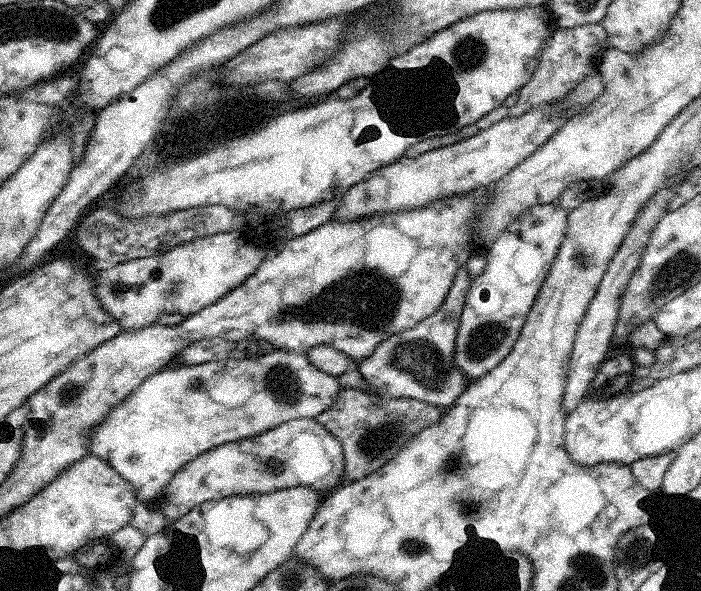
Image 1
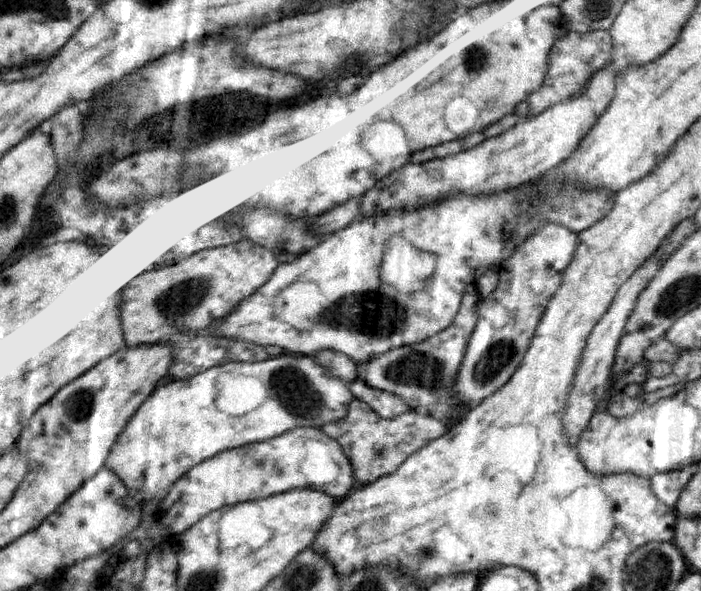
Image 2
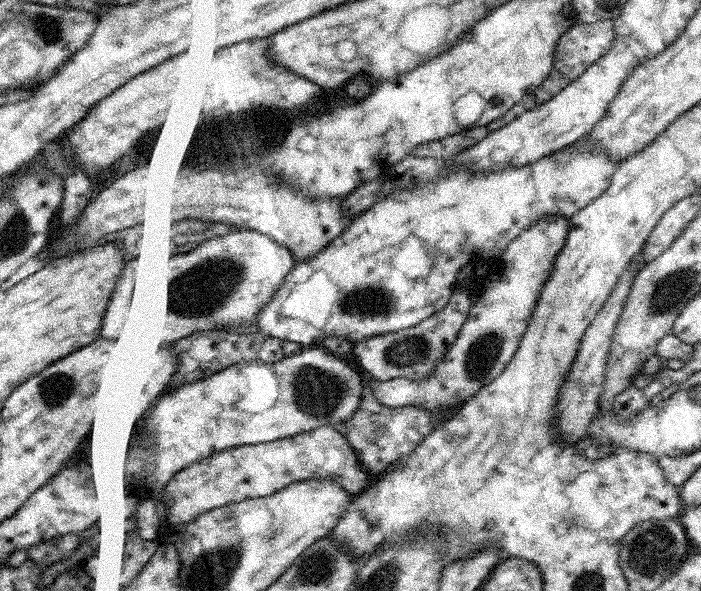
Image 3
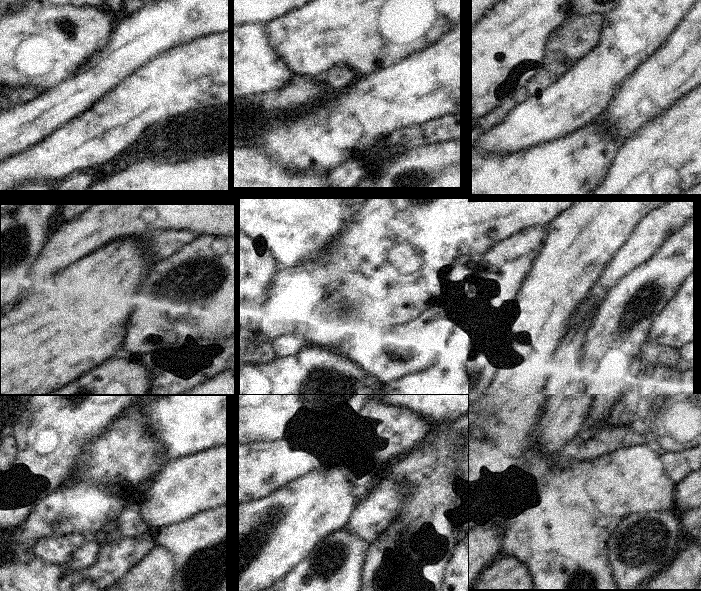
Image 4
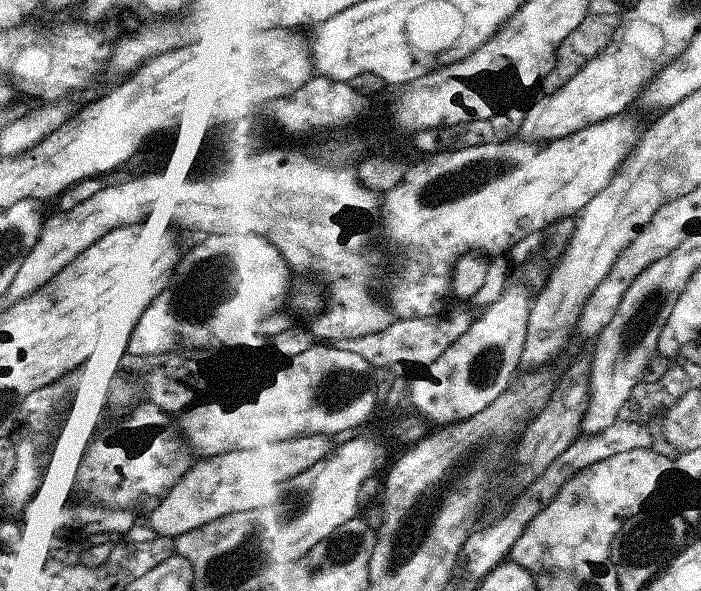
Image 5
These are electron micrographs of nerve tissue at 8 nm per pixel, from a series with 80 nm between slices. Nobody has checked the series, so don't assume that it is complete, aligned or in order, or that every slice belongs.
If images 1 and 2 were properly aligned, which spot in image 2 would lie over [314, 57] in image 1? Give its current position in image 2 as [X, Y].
[312, 54]

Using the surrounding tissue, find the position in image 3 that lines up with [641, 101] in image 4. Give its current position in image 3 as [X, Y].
[650, 106]

